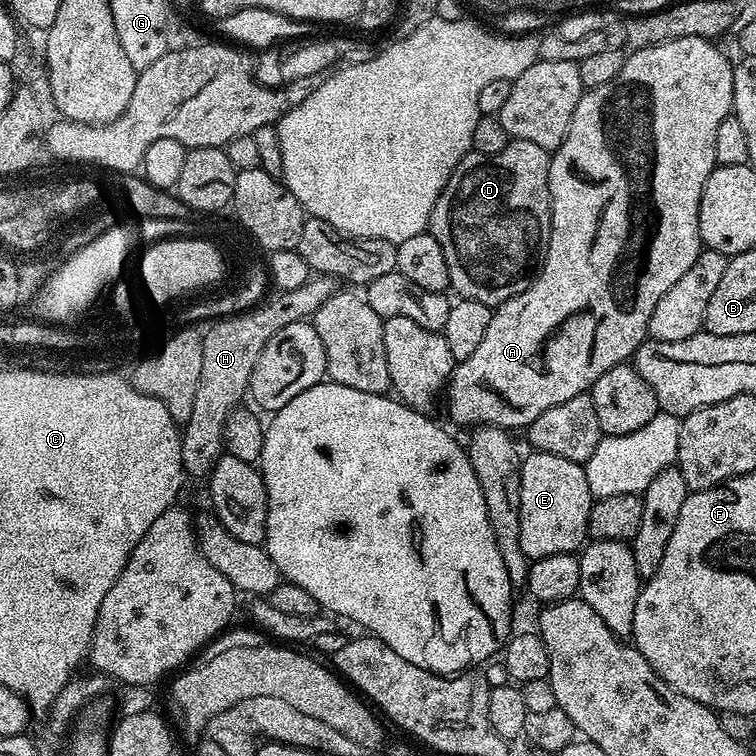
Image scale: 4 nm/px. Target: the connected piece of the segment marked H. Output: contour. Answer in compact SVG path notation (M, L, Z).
M319 274L309 275L302 286L289 292L277 291L276 296L269 295L267 299L250 308L245 312L237 312L235 315L229 315L215 322L209 323L204 332L204 342L202 344L202 378L198 378L198 394L194 394L194 410L190 410L190 418L182 425L182 435L180 445L182 446L182 462L184 471L189 477L201 476L207 477L212 471L216 461L220 459L225 451L224 446L224 427L230 418L230 414L241 407L243 398L248 392L248 383L250 374L254 374L254 362L258 362L258 354L282 330L282 326L290 326L299 320L308 322L315 316L318 310L322 310L329 298L338 290L338 281L334 276L321 276Z

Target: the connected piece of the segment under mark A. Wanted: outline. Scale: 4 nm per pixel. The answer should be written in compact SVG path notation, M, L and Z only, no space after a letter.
M697 36L678 38L674 42L666 42L658 46L635 49L625 59L622 70L618 70L618 78L614 82L606 82L606 86L589 88L574 110L574 118L570 118L570 130L562 142L551 153L548 161L548 185L552 199L552 229L548 253L544 255L544 263L532 285L522 294L510 298L506 302L495 305L490 326L486 326L486 334L474 354L459 361L453 367L452 377L446 385L448 396L448 412L456 424L472 424L483 426L493 424L495 428L505 430L527 429L528 425L538 418L538 414L546 414L550 406L558 406L558 402L566 402L575 396L583 396L606 374L606 370L614 370L614 366L628 364L635 357L637 350L645 340L649 339L648 323L650 314L654 314L654 306L658 306L662 294L694 266L698 254L702 251L700 231L698 230L698 206L702 202L702 190L706 190L706 178L718 166L714 158L714 138L718 134L718 126L732 112L734 98L734 64L728 61L716 49L711 40L703 40Z

